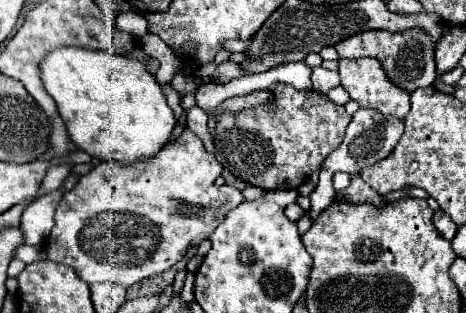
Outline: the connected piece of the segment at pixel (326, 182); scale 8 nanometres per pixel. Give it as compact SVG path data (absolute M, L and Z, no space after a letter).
M358 109L352 117L352 123L346 129L346 137L342 141L342 145L328 155L328 159L324 161L324 169L320 173L320 181L318 181L318 189L310 195L310 203L312 203L312 213L310 219L314 221L330 203L334 197L334 189L332 189L332 175L336 171L344 171L344 173L358 173L364 167L370 167L382 159L386 159L392 149L396 147L398 139L404 133L404 123L396 117L384 117L380 115L376 109Z

